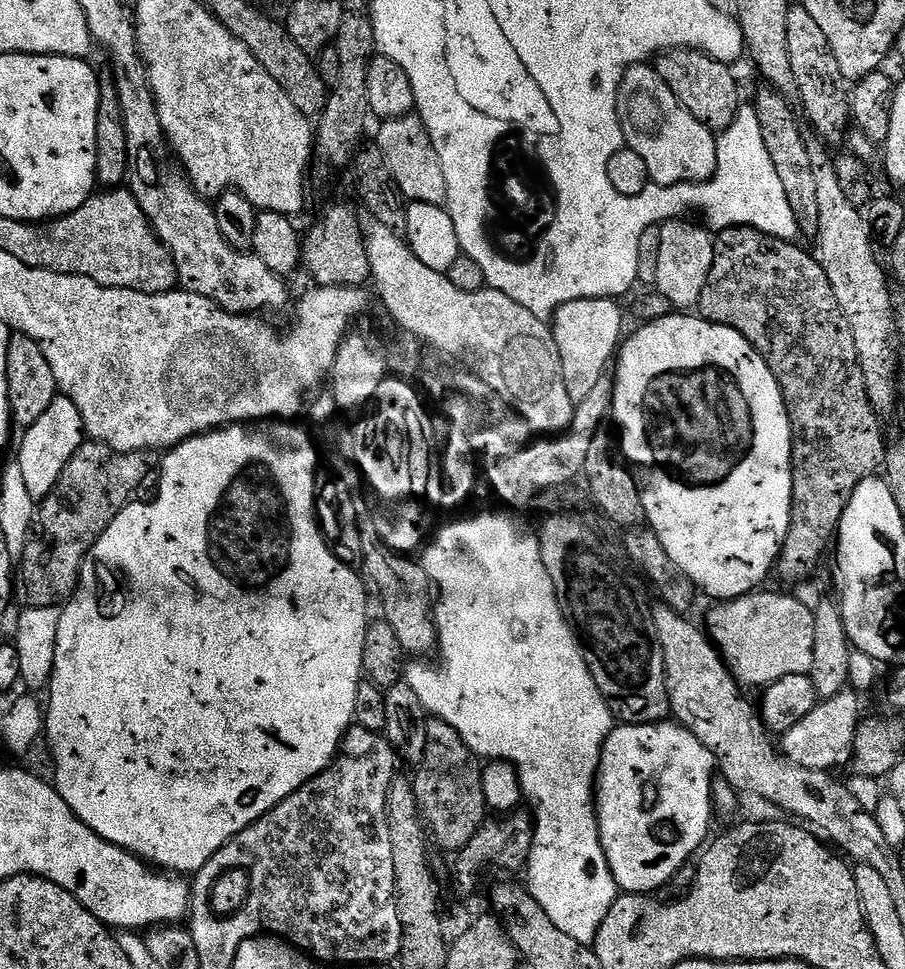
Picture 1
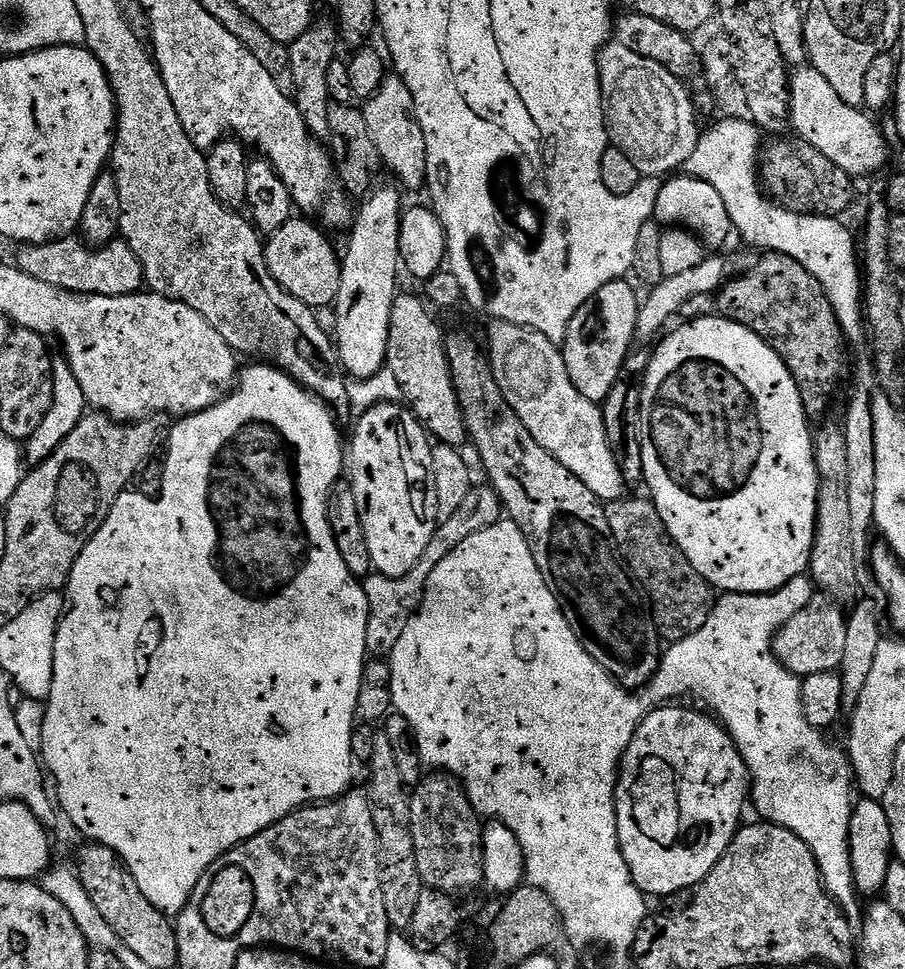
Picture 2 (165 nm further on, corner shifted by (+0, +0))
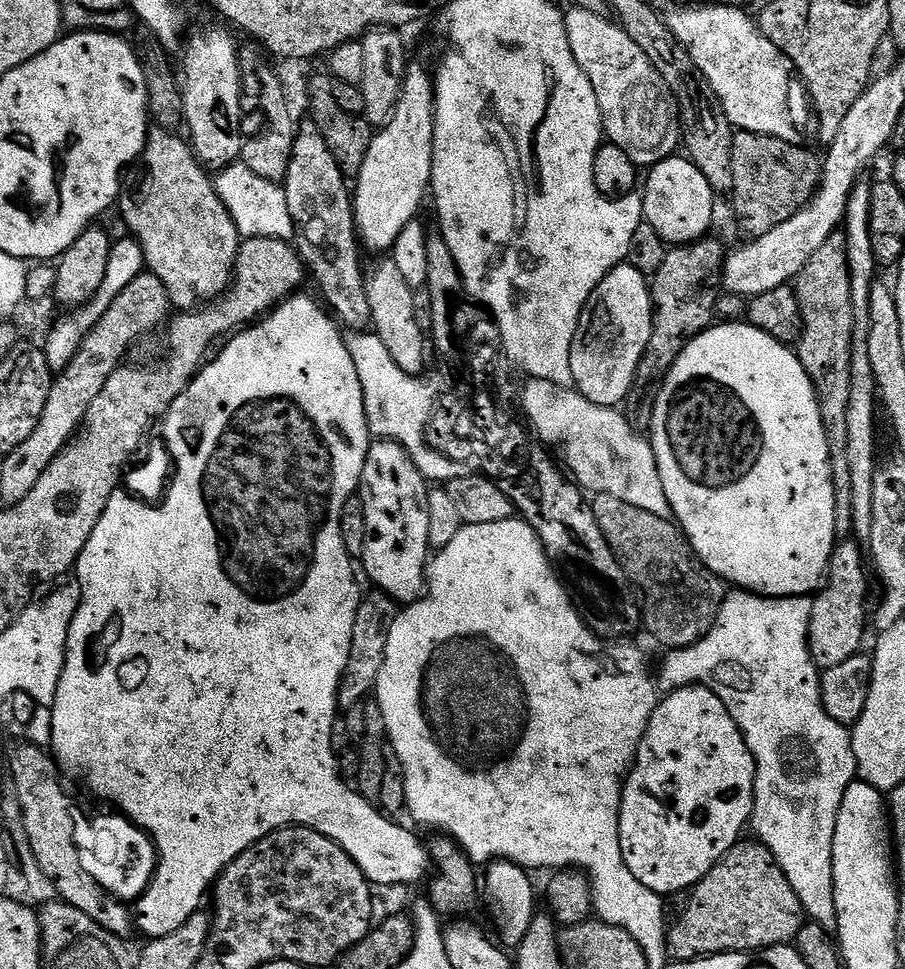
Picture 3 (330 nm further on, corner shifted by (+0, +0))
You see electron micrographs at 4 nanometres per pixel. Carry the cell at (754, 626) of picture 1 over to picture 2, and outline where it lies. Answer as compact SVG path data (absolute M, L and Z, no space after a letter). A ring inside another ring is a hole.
M813 594L810 602L786 626L782 626L772 642L772 649L795 676L813 676L819 672L836 672L842 662L846 647L846 626L848 618L845 609L832 596Z

